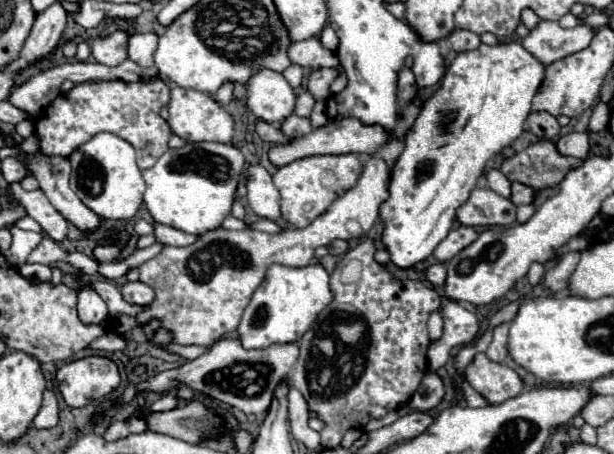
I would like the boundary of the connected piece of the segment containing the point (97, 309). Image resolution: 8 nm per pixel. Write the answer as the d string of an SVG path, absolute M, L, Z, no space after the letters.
M81 284L77 290L77 310L79 310L79 320L85 324L99 324L101 320L105 320L109 316L107 306L103 302L103 298L89 286L89 284Z

